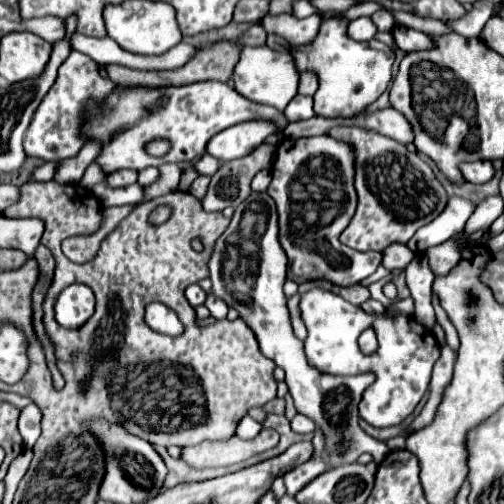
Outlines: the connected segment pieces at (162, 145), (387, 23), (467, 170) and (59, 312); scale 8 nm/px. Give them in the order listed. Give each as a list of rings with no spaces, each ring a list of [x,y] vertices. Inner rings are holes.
[[[157,138],[157,140],[149,142],[145,150],[147,150],[151,156],[165,156],[165,152],[171,150],[171,144],[169,144],[167,140],[163,140],[163,138]]]
[[[377,10],[373,16],[371,16],[371,20],[373,20],[373,24],[377,26],[377,30],[379,32],[389,32],[393,26],[395,26],[395,18],[393,18],[393,14],[389,12],[389,10]]]
[[[473,162],[473,164],[465,164],[461,168],[461,172],[465,174],[467,182],[473,184],[485,184],[495,176],[495,168],[491,162]]]
[[[73,284],[55,302],[55,318],[69,328],[83,326],[95,312],[95,294],[85,284]]]

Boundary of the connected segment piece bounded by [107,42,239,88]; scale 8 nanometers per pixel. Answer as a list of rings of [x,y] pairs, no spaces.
[[[227,42],[221,44],[213,44],[213,46],[205,46],[199,48],[197,56],[193,60],[189,60],[185,66],[175,68],[175,70],[167,70],[167,72],[145,72],[145,70],[131,70],[127,66],[107,66],[109,78],[119,84],[119,86],[143,86],[143,88],[163,88],[163,86],[185,86],[185,84],[193,84],[193,82],[203,82],[203,80],[221,80],[227,82],[233,66],[239,60],[239,48]]]

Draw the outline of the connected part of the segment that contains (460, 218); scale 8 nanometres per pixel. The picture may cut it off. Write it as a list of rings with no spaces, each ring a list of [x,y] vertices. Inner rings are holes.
[[[449,198],[445,210],[435,218],[431,220],[429,224],[421,226],[413,238],[407,242],[409,248],[415,252],[415,248],[419,252],[423,252],[425,248],[431,248],[431,246],[437,246],[437,244],[443,244],[445,240],[449,240],[451,236],[457,236],[463,232],[463,226],[467,222],[467,218],[471,216],[475,204],[465,200],[465,198]]]

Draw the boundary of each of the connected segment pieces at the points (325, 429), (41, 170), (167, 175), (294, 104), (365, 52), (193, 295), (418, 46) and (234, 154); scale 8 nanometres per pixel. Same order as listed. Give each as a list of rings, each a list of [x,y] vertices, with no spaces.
[[[251,192],[245,202],[235,208],[229,228],[215,242],[215,252],[209,260],[209,278],[213,282],[213,294],[225,298],[227,306],[233,306],[251,330],[255,330],[261,352],[285,370],[285,382],[289,394],[295,400],[299,414],[311,418],[325,436],[327,466],[343,466],[355,462],[363,452],[369,452],[379,464],[389,452],[387,444],[369,436],[359,426],[357,404],[363,390],[373,382],[373,374],[359,376],[333,376],[323,374],[307,362],[303,342],[295,338],[289,310],[285,304],[283,282],[287,276],[287,256],[279,244],[279,222],[273,198],[265,192]]]
[[[57,160],[57,162],[45,162],[43,166],[39,166],[39,168],[33,172],[33,176],[35,176],[35,180],[51,180],[51,178],[55,176],[55,172],[57,172],[59,166],[61,166],[59,160]]]
[[[163,164],[159,170],[161,170],[161,178],[155,184],[151,184],[149,188],[145,188],[147,200],[153,200],[153,198],[169,194],[169,192],[175,192],[177,186],[179,186],[181,170],[179,170],[177,164]]]
[[[297,94],[297,96],[287,104],[287,108],[283,110],[283,114],[285,114],[285,118],[287,118],[289,122],[307,120],[307,118],[313,116],[313,100],[311,100],[309,96],[299,96],[299,94]]]
[[[331,16],[323,18],[317,36],[305,46],[293,46],[291,54],[299,72],[315,72],[319,88],[313,96],[317,116],[353,116],[373,104],[391,82],[393,50],[383,42],[355,42],[347,36],[347,18]]]
[[[191,284],[187,290],[185,290],[185,296],[187,296],[187,300],[189,300],[189,304],[195,308],[195,306],[201,306],[203,302],[205,302],[205,292],[203,292],[203,288],[199,286],[199,284]]]
[[[399,26],[393,30],[395,36],[395,44],[403,50],[403,52],[417,52],[417,50],[431,50],[435,46],[433,38],[429,34]]]
[[[273,120],[241,122],[237,126],[231,126],[229,130],[223,130],[221,134],[213,136],[209,140],[207,154],[215,156],[221,162],[229,162],[229,160],[235,160],[235,158],[241,158],[241,156],[253,152],[273,134],[275,136],[283,134],[283,130]]]

